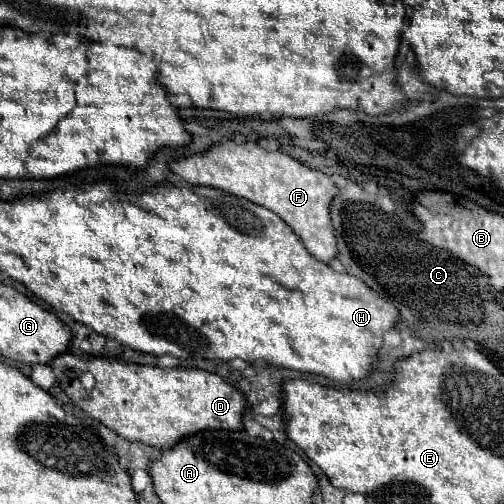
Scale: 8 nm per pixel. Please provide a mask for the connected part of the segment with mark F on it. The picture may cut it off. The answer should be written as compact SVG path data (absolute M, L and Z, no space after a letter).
M222 141L206 153L198 153L192 157L184 157L180 161L172 161L170 169L174 175L182 177L184 181L188 181L192 185L206 185L206 187L214 187L220 191L228 191L236 197L244 197L256 205L264 205L266 209L274 211L296 231L296 235L302 237L304 245L316 259L334 261L338 257L336 235L334 235L334 227L332 227L332 219L330 219L330 205L332 205L332 199L338 195L338 187L322 171L308 169L300 161L284 155L282 151L268 151L256 143L234 143L234 141Z

